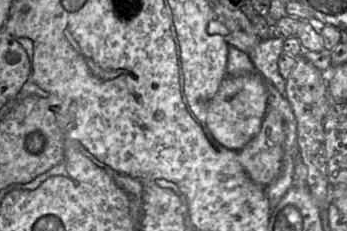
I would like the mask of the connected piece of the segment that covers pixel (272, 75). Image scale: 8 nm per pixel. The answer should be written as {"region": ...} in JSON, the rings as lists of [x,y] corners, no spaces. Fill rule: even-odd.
{"region":[[[283,38],[261,40],[249,53],[253,65],[265,81],[269,81],[286,97],[286,79],[279,73],[278,59],[283,53]]]}

